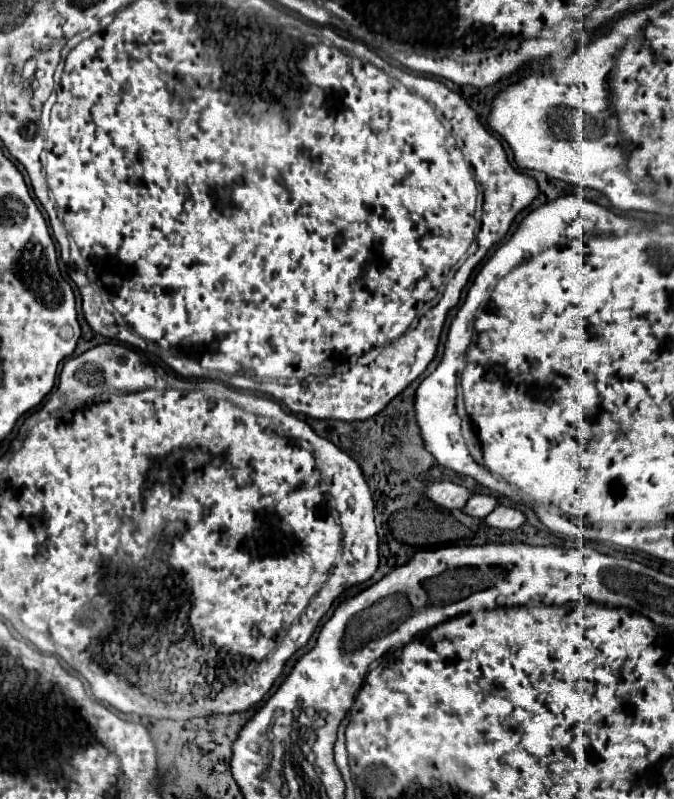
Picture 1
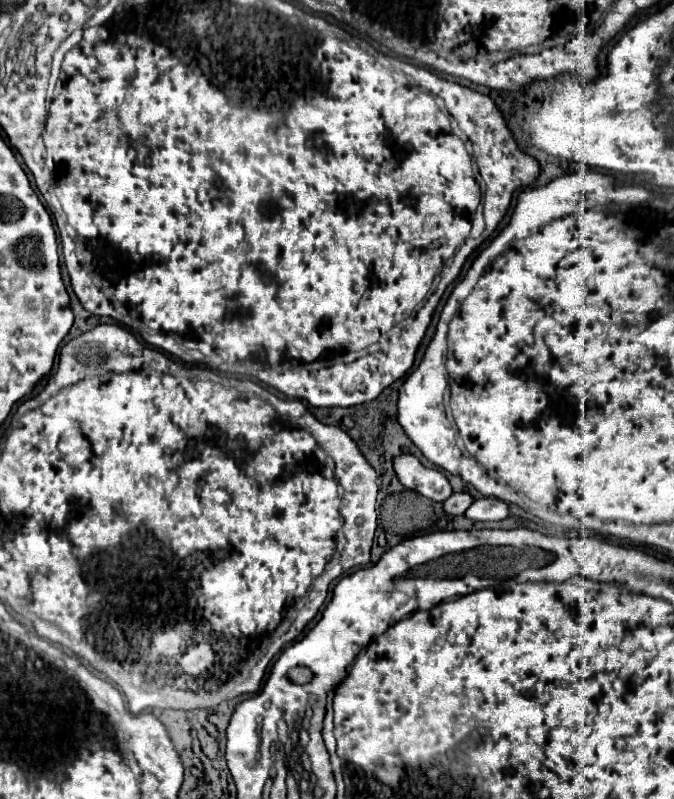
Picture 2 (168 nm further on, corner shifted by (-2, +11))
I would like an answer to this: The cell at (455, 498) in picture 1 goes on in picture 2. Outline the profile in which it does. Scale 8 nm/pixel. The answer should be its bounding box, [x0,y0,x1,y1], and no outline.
[394,456,454,502]

